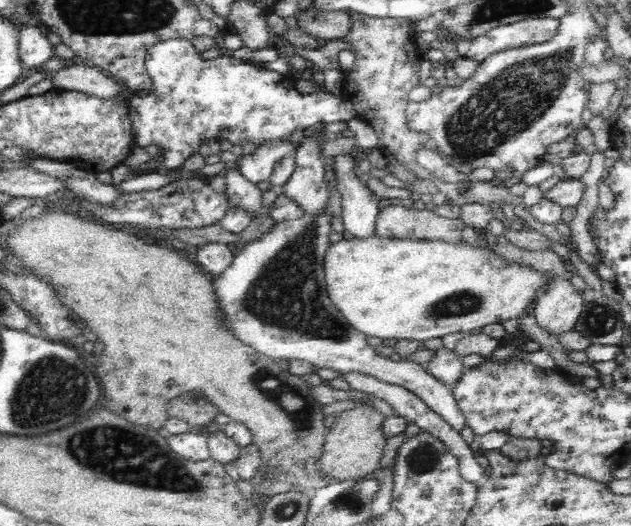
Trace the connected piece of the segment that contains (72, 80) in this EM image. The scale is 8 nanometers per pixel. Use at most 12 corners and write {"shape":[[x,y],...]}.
{"shape":[[90,65],[50,75],[54,89],[112,101],[122,85]]}

